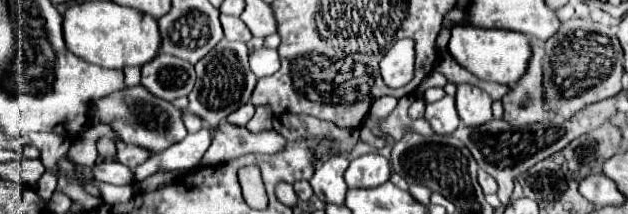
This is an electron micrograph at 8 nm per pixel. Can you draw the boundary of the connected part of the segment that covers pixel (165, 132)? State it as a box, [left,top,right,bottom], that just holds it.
[93,86,187,154]

